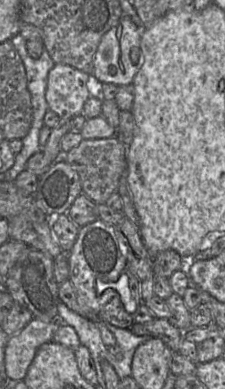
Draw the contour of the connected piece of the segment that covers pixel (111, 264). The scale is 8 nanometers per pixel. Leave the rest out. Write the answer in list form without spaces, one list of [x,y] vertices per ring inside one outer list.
[[[101,219],[79,228],[77,239],[72,249],[67,253],[69,277],[75,288],[77,302],[86,313],[98,315],[100,310],[114,296],[118,295],[112,288],[107,288],[97,294],[95,282],[117,282],[121,273],[127,268],[126,257],[123,255],[116,235],[116,227],[106,224]]]

